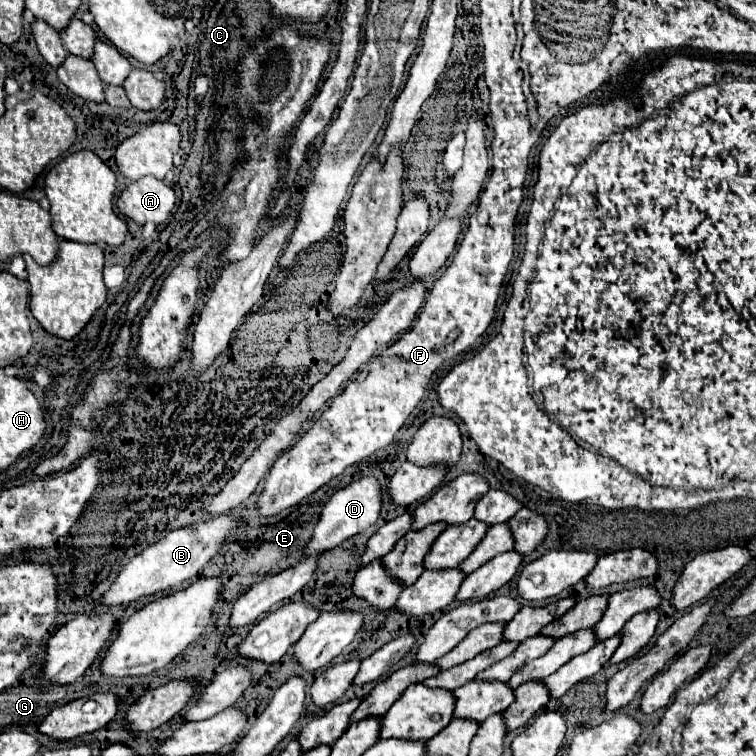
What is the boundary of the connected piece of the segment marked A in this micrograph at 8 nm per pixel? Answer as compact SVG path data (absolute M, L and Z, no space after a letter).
M143 176L131 182L117 198L117 208L123 216L143 226L147 222L161 224L169 218L175 206L173 188L153 176Z

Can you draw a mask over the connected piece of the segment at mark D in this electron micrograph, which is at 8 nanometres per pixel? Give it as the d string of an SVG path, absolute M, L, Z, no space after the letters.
M375 476L359 478L359 480L351 482L347 488L335 492L321 512L319 524L313 532L313 538L311 538L305 554L311 556L311 554L331 550L331 548L339 546L343 540L355 536L359 532L365 532L367 528L371 528L377 522L377 518L381 514L381 506L383 506L383 488Z

